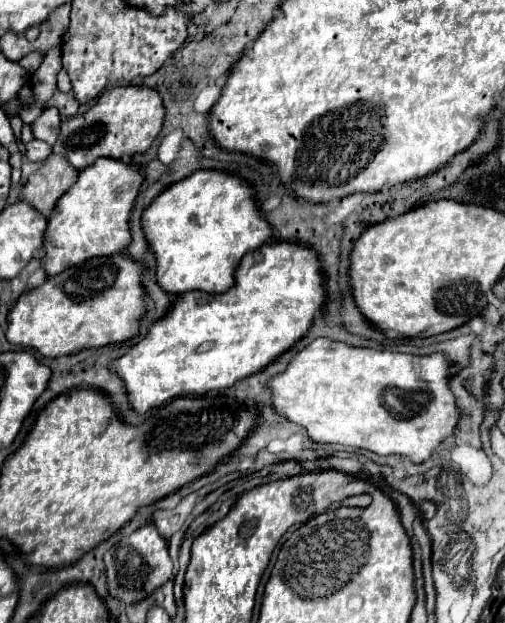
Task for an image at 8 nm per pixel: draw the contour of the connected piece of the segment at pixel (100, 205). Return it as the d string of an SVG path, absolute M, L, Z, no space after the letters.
M99 159L95 165L81 169L75 185L59 199L55 213L49 217L45 231L45 271L57 275L71 265L99 255L113 255L131 243L131 211L145 173L127 161Z

